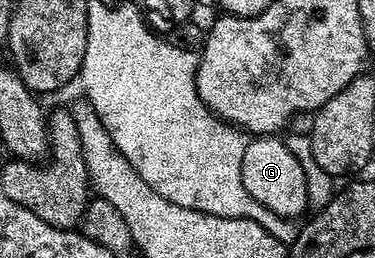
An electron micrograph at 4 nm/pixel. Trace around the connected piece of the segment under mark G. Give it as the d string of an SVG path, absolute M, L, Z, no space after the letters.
M260 136L249 141L242 160L243 186L252 199L276 215L295 219L309 207L308 185L299 158L290 152L284 140L278 139L276 136Z

